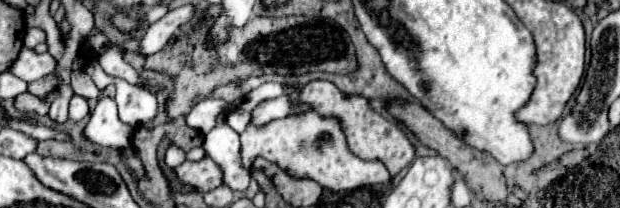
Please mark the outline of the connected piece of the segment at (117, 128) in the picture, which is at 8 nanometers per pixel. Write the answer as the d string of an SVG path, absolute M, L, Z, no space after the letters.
M109 97L99 99L87 127L83 129L83 137L89 143L101 147L113 147L113 149L127 149L131 145L131 133L133 127L125 125L119 119L117 105Z

